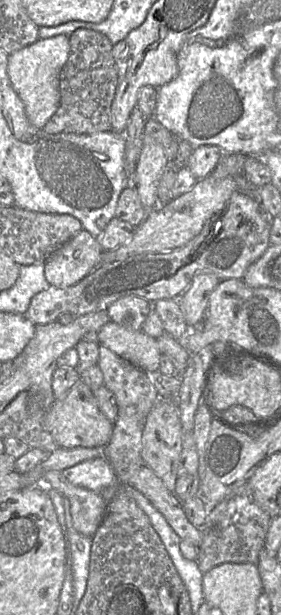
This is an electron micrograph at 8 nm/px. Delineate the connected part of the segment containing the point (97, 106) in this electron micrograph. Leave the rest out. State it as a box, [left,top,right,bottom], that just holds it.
[43,29,118,134]

